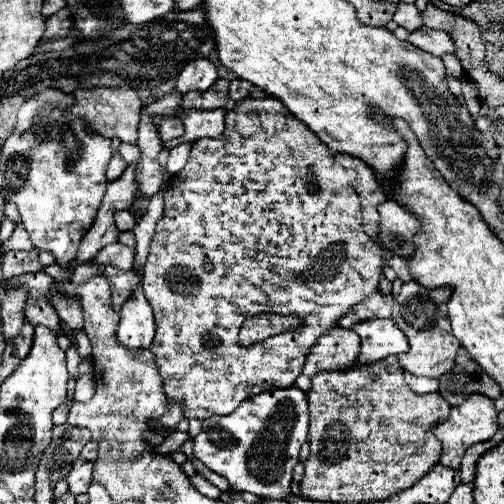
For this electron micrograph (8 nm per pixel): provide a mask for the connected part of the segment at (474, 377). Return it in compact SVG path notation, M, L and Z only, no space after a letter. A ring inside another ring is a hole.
M459 352L455 358L455 366L451 372L447 372L443 378L439 378L439 394L447 398L449 404L459 404L469 394L485 394L493 400L501 396L501 388L495 380L489 380L489 374L467 354Z

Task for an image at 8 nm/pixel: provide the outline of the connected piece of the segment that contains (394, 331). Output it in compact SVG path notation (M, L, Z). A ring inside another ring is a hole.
M391 318L387 320L365 320L353 326L353 332L361 336L361 354L359 364L369 364L373 360L381 360L391 354L401 354L409 350L409 342L405 334L393 324Z

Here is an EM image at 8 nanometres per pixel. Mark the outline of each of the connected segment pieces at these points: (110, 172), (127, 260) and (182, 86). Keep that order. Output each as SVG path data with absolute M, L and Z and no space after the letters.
M113 154L111 162L109 162L109 166L107 166L107 174L105 174L107 180L117 180L117 178L123 174L125 166L127 166L127 162L121 158L121 154Z
M115 242L111 246L105 246L93 260L97 264L111 264L111 266L117 266L121 270L131 270L133 268L133 256L135 256L133 248Z
M197 58L189 62L177 80L177 92L187 94L191 90L207 90L217 80L217 68L209 58Z

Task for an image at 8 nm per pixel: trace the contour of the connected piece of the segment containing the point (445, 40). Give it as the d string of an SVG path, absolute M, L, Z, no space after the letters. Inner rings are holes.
M419 28L409 34L409 42L433 56L443 56L449 52L455 52L453 38L447 32L441 30L431 30L431 28Z

